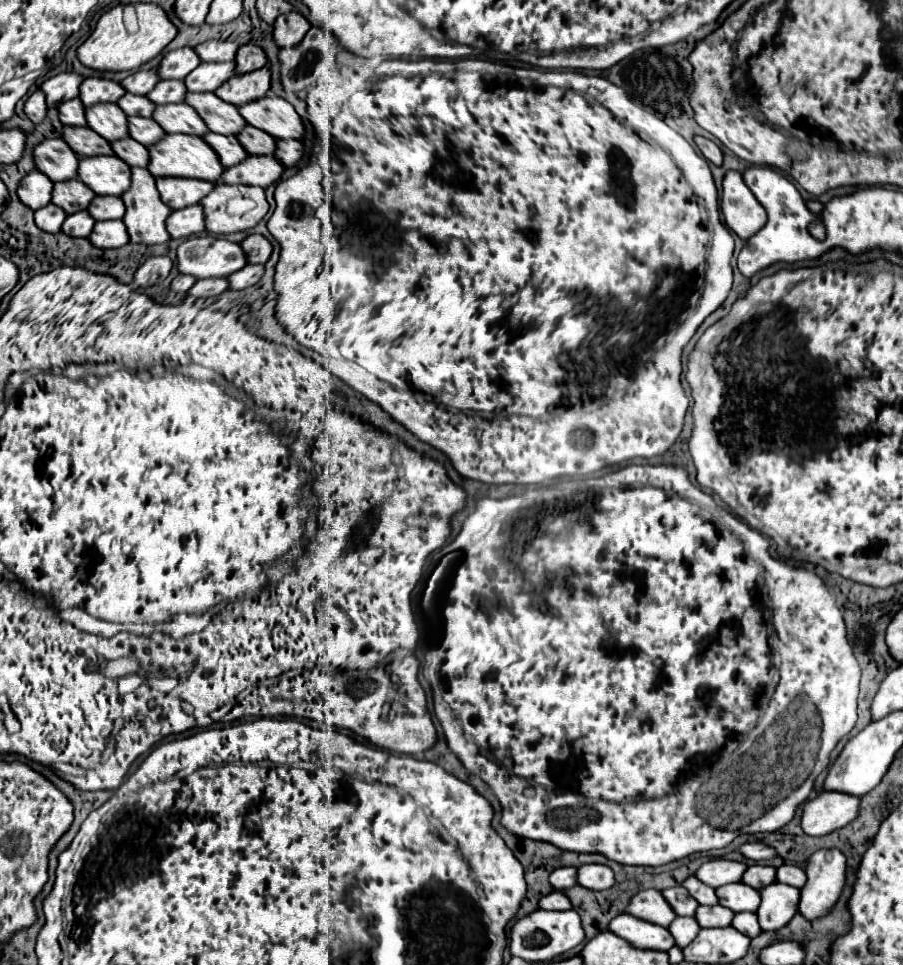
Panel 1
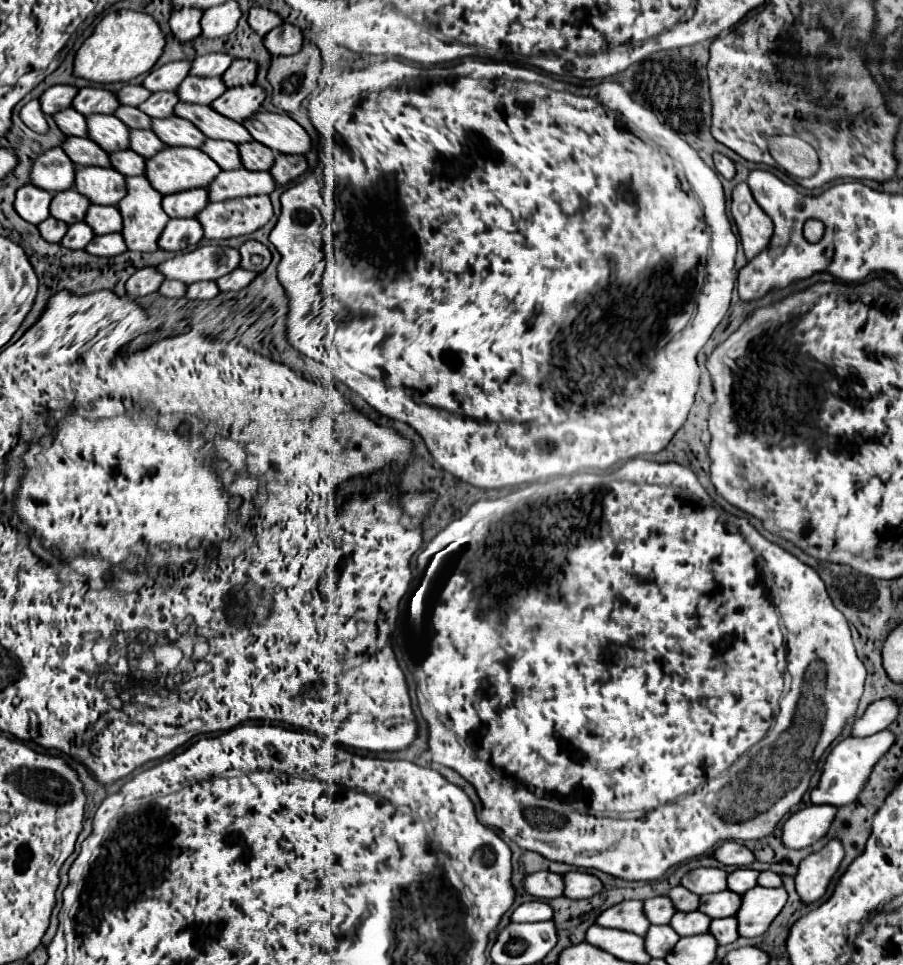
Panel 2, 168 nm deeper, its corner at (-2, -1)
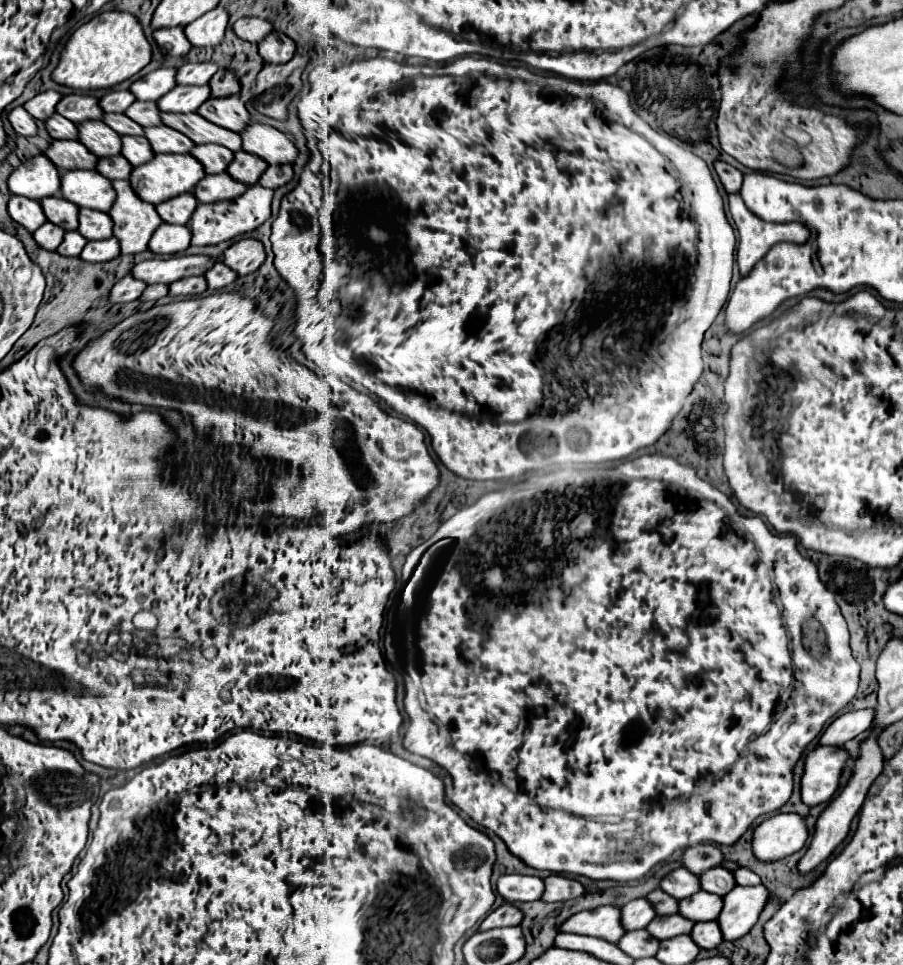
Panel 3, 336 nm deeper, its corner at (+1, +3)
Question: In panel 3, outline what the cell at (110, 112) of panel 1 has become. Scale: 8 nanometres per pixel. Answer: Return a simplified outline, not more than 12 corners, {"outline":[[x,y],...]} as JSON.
{"outline":[[102,121],[78,125],[78,141],[96,157],[120,153],[120,135]]}

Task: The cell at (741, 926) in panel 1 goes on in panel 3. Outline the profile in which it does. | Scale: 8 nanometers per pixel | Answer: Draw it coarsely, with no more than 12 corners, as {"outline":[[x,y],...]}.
{"outline":[[716,921],[696,923],[690,937],[700,949],[722,941]]}

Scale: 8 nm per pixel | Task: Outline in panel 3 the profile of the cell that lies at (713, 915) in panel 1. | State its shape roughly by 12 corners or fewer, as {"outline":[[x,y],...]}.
{"outline":[[676,915],[654,917],[646,927],[658,941],[688,935],[694,923]]}

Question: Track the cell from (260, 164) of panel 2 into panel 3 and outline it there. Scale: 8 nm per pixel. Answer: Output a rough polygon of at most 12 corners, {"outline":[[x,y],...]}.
{"outline":[[246,151],[234,153],[226,173],[254,185],[268,165]]}

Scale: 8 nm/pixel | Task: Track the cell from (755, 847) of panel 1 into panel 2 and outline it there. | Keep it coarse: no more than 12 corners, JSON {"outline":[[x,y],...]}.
{"outline":[[725,841],[715,853],[723,865],[745,867],[755,855],[741,843]]}

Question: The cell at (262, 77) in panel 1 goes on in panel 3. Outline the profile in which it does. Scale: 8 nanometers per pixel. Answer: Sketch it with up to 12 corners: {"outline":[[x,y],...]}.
{"outline":[[238,95],[208,99],[198,113],[240,133],[250,115]]}

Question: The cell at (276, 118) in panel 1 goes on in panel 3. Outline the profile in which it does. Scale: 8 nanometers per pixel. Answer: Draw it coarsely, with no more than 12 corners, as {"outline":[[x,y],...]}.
{"outline":[[250,123],[242,151],[268,165],[294,163],[294,143],[270,125]]}

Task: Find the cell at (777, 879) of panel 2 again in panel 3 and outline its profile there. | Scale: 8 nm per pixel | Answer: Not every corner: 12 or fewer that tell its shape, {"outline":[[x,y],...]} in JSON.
{"outline":[[750,869],[732,871],[736,885],[760,885],[760,877]]}

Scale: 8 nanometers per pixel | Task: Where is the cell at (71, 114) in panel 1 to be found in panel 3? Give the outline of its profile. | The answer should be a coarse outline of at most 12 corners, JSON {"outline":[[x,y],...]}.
{"outline":[[54,113],[46,121],[52,139],[76,139],[78,129],[66,117]]}

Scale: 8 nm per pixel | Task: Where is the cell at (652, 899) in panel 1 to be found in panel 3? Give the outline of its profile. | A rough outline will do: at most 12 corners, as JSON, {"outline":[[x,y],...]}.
{"outline":[[604,905],[580,911],[560,933],[578,933],[616,943],[626,931],[620,909]]}

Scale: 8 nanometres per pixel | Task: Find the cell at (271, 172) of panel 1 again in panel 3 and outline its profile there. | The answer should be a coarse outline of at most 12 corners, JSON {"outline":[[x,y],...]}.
{"outline":[[228,173],[206,175],[192,193],[200,203],[216,203],[242,195]]}

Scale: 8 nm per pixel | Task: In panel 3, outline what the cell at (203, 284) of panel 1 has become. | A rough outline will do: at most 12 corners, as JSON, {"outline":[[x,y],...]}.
{"outline":[[186,277],[168,285],[172,297],[192,297],[206,291],[204,277]]}

